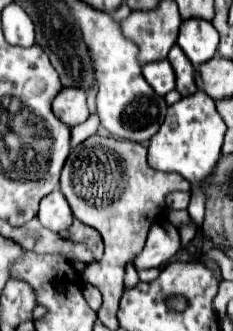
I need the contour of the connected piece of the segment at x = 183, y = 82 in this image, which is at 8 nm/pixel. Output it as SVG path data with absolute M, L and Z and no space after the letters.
M178 44L172 46L172 50L168 54L168 60L170 60L170 64L176 72L176 90L182 96L194 94L198 90L196 80L194 80L194 66L192 66L192 62L188 60L188 56L182 52L182 48Z

